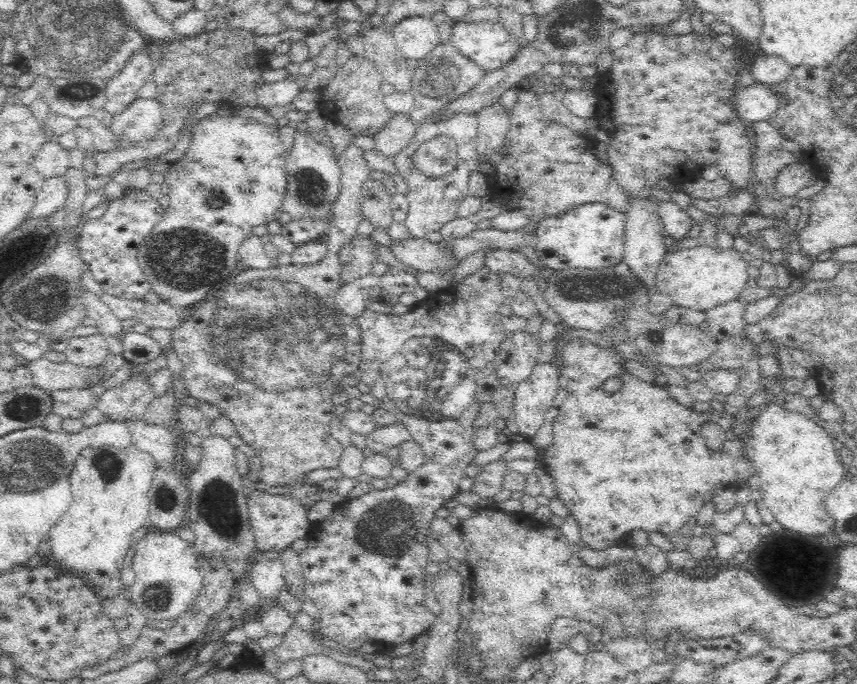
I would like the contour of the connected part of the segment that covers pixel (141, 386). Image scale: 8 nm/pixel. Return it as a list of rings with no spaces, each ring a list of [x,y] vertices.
[[[134,375],[121,385],[107,389],[97,402],[97,407],[110,422],[143,418],[147,406],[156,398],[150,383]]]

